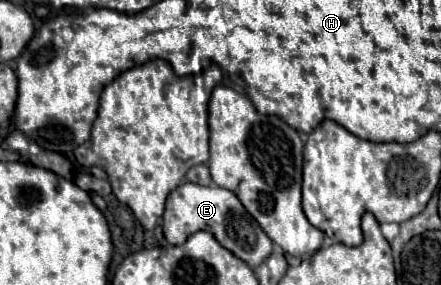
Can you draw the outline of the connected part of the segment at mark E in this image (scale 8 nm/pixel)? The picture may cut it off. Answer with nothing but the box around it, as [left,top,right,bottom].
[163,181,271,267]

